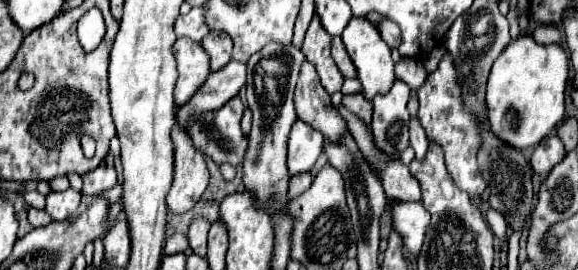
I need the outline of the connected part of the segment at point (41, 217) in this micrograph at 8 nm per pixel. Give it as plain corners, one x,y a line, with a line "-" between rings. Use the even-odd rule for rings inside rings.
29,209
29,223
33,225
33,227
45,227
45,225
49,225
53,219
47,215
47,211
43,211
43,209

